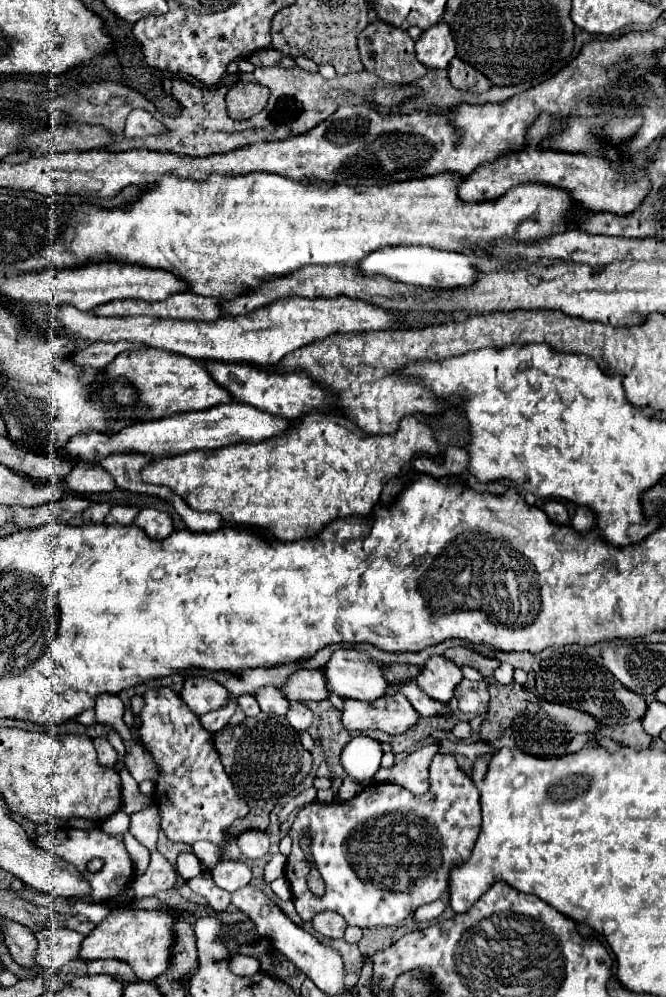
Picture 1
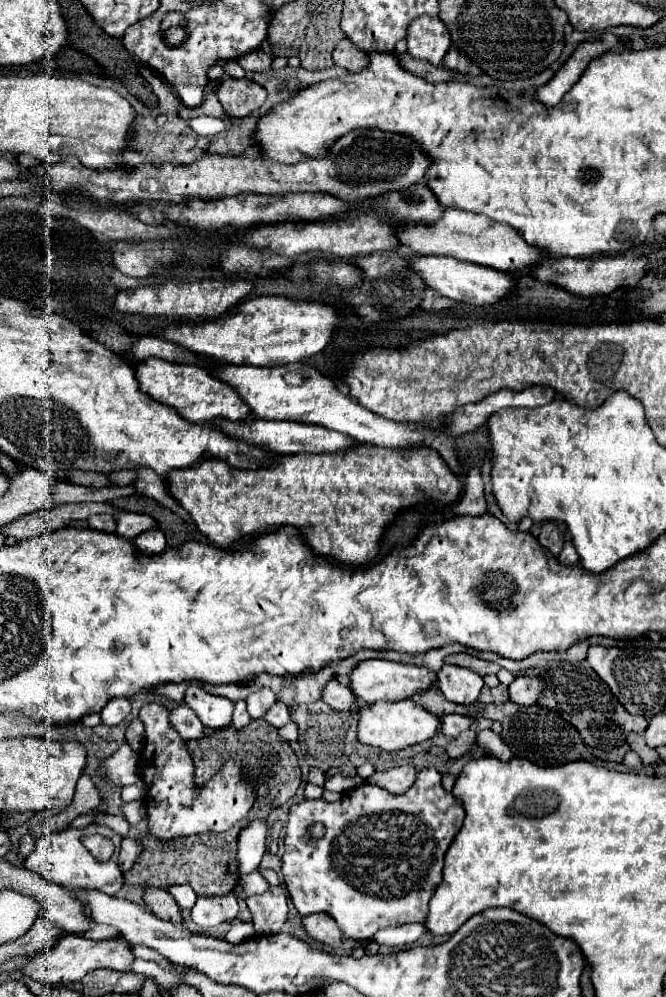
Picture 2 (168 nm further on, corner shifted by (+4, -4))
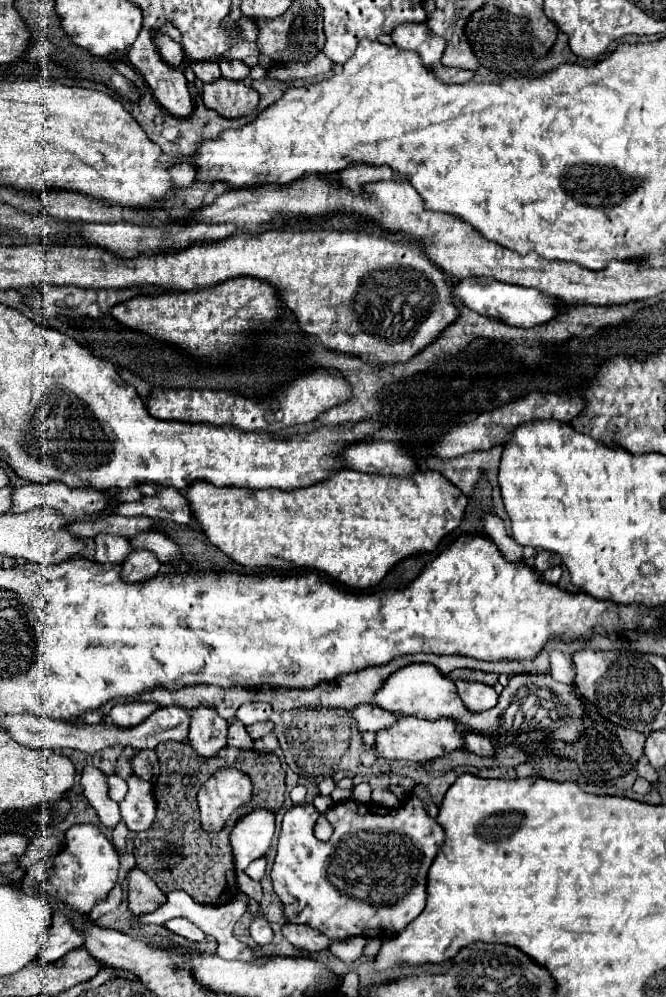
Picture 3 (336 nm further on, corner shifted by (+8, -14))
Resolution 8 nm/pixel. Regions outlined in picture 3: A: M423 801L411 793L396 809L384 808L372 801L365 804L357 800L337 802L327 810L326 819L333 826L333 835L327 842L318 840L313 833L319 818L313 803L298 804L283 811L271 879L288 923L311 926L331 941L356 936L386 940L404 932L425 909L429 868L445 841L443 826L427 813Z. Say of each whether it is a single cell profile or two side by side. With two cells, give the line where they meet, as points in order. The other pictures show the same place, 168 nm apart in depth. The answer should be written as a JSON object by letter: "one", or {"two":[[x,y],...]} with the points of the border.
{"A":"one"}

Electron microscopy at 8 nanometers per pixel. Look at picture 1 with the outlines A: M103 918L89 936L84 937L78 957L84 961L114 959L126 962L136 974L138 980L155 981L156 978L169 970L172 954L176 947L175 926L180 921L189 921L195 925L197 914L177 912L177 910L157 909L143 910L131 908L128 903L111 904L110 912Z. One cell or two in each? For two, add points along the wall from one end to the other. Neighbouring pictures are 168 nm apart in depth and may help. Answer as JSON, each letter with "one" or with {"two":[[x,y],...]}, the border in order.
{"A":"one"}

